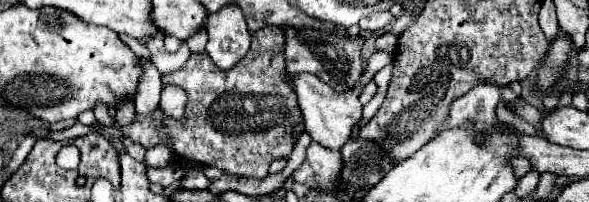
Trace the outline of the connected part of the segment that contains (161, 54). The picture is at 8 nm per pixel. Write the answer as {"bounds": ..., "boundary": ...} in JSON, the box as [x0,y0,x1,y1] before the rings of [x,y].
{"bounds":[145,37,187,75],"boundary":[[[155,37],[155,41],[149,41],[145,45],[151,51],[151,61],[159,69],[161,75],[167,75],[167,73],[173,73],[175,69],[181,69],[187,61],[187,59],[179,59],[177,53],[169,53],[165,47],[161,47],[161,39],[157,39],[157,37]]]}

